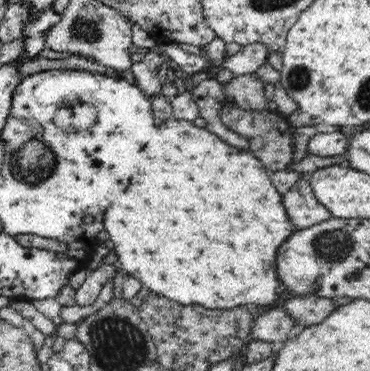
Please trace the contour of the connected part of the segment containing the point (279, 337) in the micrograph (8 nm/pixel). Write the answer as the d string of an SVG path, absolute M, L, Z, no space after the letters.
M268 307L266 312L261 312L254 320L251 337L264 342L283 343L296 330L297 325L294 325L292 317L284 309Z

